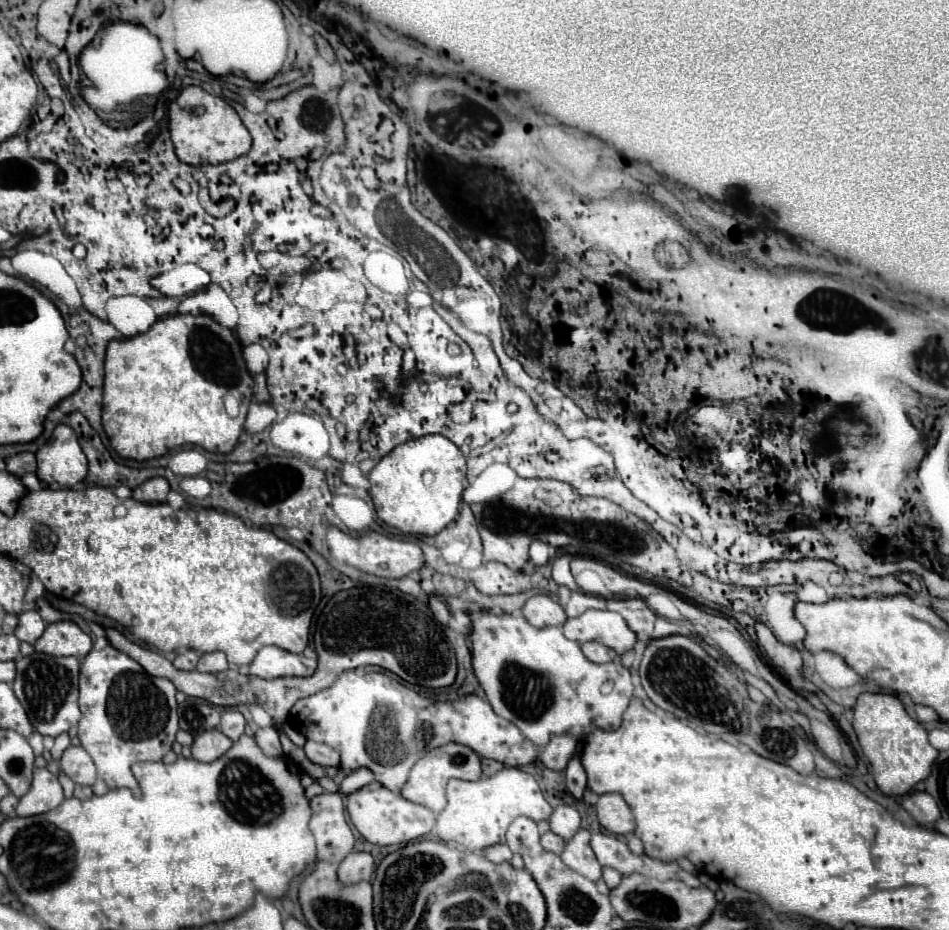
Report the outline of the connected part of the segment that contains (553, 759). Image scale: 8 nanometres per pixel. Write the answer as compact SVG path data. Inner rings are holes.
M568 733L554 735L554 739L550 739L550 743L540 753L540 759L548 769L562 771L568 765L568 761L574 757L574 753L576 753L576 741L572 735Z

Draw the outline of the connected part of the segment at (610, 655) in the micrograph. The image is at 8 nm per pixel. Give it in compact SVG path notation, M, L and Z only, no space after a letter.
M584 643L582 645L582 653L586 655L586 659L590 659L592 663L608 663L608 661L618 661L618 655L612 651L612 649L608 649L608 647L604 647L604 645L600 645L600 643Z

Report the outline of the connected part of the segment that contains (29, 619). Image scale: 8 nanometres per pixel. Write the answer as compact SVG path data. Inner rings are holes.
M26 611L26 613L22 613L18 619L20 619L20 621L18 621L18 627L16 627L16 633L14 633L14 635L16 635L20 641L26 641L26 643L34 645L34 643L42 637L42 633L44 633L44 629L46 629L46 623L44 623L42 617L38 615L38 611Z

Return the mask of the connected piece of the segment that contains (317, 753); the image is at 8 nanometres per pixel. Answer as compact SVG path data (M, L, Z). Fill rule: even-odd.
M306 741L306 745L304 745L304 753L306 753L306 757L312 761L312 763L316 763L316 765L320 765L320 767L338 767L338 763L340 763L340 755L338 755L338 751L334 751L332 747L328 747L328 745L324 745L324 743L314 743L314 741Z

